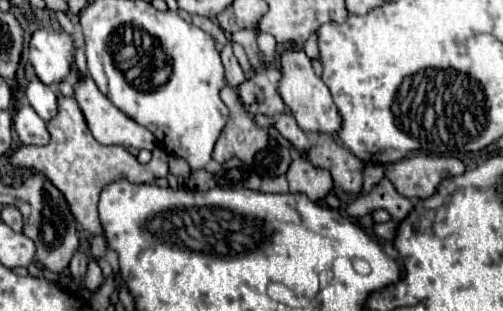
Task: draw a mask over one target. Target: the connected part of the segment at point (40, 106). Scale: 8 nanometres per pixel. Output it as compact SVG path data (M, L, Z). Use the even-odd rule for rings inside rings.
M39 80L29 82L25 88L25 96L27 96L29 104L35 108L35 112L45 122L49 122L57 114L57 94L43 82L39 82Z

